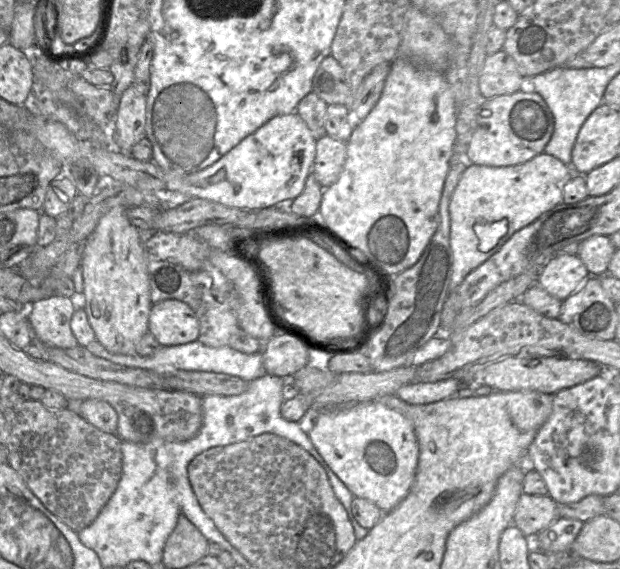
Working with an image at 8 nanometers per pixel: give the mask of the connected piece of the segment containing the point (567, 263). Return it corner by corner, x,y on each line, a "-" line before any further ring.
558,253
543,266
537,284
552,296
563,301
589,277
578,255

